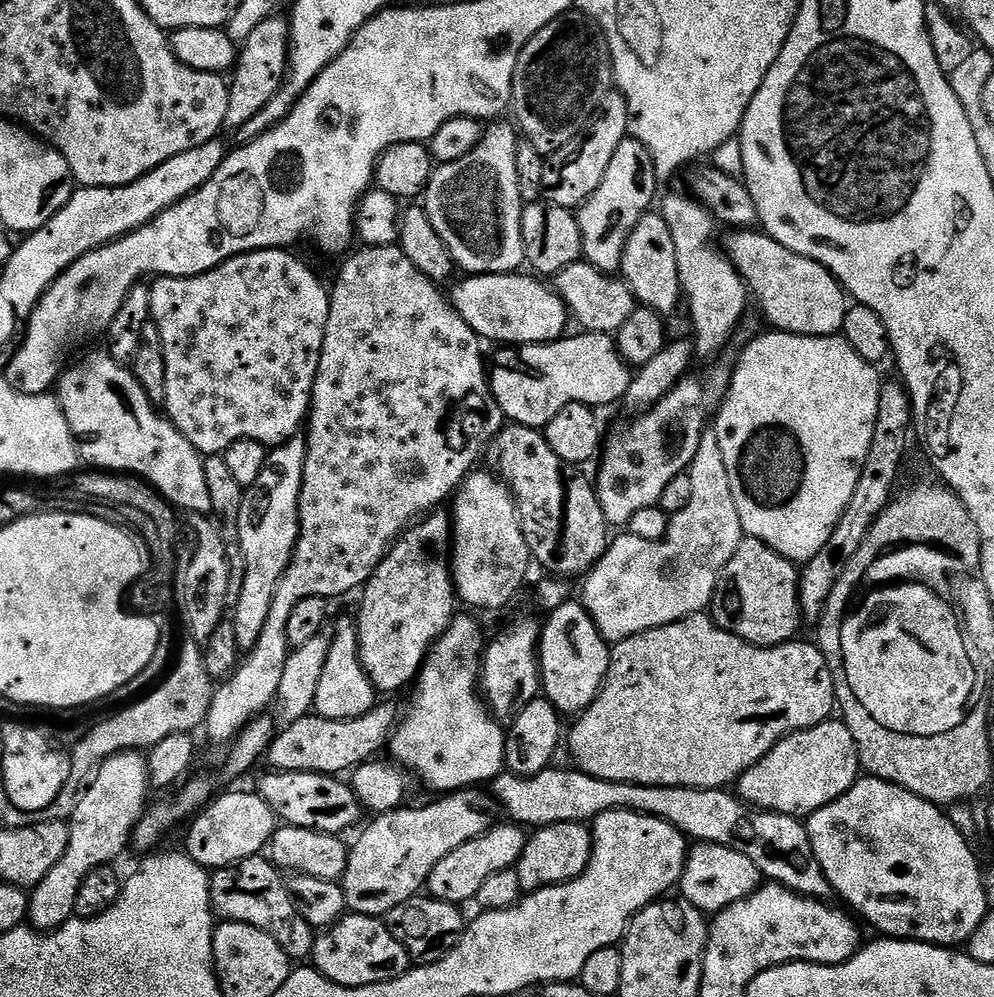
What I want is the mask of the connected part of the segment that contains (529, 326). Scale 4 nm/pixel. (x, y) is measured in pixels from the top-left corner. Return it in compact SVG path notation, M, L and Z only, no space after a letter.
M524 274L469 275L450 292L452 307L485 341L501 340L501 345L519 346L561 339L566 332L564 327L570 324L567 306L549 285L544 285L547 283L543 279L520 275Z

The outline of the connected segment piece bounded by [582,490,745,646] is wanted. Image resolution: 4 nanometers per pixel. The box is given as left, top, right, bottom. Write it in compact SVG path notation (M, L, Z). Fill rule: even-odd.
M727 490L712 492L709 496L697 494L690 500L690 506L686 506L686 510L670 517L668 533L660 540L621 534L617 540L615 537L609 543L604 557L592 567L583 581L584 609L594 618L594 626L598 626L602 638L612 646L634 634L642 634L651 628L673 624L687 616L703 613L712 603L716 583L726 562L734 558L734 550L738 550L744 537L742 518L738 518L738 510L734 506L734 494Z

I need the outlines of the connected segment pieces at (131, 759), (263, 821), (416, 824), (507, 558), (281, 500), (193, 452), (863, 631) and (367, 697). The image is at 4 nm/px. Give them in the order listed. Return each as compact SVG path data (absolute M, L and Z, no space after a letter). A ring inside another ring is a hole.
M139 751L120 752L100 765L94 779L77 799L76 809L72 811L66 854L62 854L50 874L46 874L46 878L42 878L42 882L31 889L27 923L37 932L54 932L67 920L73 919L74 898L78 898L78 886L82 886L86 874L104 864L116 862L130 848L132 832L149 803L148 792L148 761Z
M255 791L224 792L219 796L220 793L211 803L201 808L187 825L188 856L209 870L231 868L241 860L261 855L278 827L278 817L274 810Z
M424 804L420 808L420 812L404 812L403 807L392 808L389 812L379 813L368 824L368 829L361 834L348 849L348 861L346 862L346 870L344 871L344 879L342 887L344 889L344 897L348 903L347 911L349 913L357 912L363 916L374 916L377 918L387 917L390 910L394 910L394 906L402 906L404 900L408 900L413 894L419 893L422 886L428 883L428 869L438 866L438 862L442 862L442 858L446 858L446 854L450 854L450 850L458 850L458 846L462 846L462 842L470 842L475 836L481 836L485 830L493 827L494 819L488 812L476 812L476 808L472 804Z
M476 470L460 485L455 493L456 509L451 509L453 522L452 554L450 571L452 583L456 585L456 595L472 608L485 608L488 612L496 612L504 608L516 596L516 591L524 584L528 576L528 543L520 525L520 511L516 509L516 498L512 489L499 475L485 470Z
M303 435L292 436L285 444L275 445L266 458L266 466L262 466L262 474L258 474L258 482L246 489L242 510L238 514L238 534L244 559L244 581L242 594L234 601L236 616L234 623L238 634L238 646L242 650L250 650L258 642L258 634L262 634L262 626L266 626L266 614L270 614L270 602L276 593L276 587L288 564L292 560L292 552L300 537L300 491L302 490L302 474L304 459L308 449L307 439Z
M92 352L76 365L65 367L58 381L58 399L70 422L80 449L80 459L96 470L111 470L117 474L131 474L148 481L169 504L177 509L185 508L188 514L211 513L210 490L206 486L205 457L180 433L167 415L158 413L157 405L142 390L131 367L125 366L107 352Z
M919 582L891 583L868 593L868 597L865 595L859 601L854 619L848 621L848 628L844 628L844 656L848 656L852 688L868 711L889 728L916 733L952 728L960 721L972 679L978 675L977 665L963 642L956 608L941 593Z
M351 619L340 620L336 624L336 633L331 633L329 657L322 669L322 678L318 681L315 701L315 715L349 720L366 714L378 702L378 693L360 661L360 643L355 623Z

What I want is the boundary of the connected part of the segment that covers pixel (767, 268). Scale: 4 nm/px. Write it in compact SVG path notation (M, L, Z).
M739 229L731 234L728 244L726 243L728 257L739 270L755 301L757 298L765 318L771 323L769 325L773 329L812 337L834 336L843 331L850 302L847 292L828 268L814 262L813 259L788 250L786 246L782 246L780 242L762 230Z

